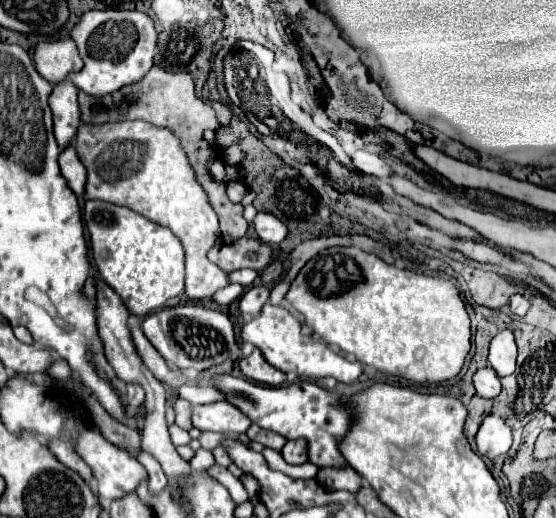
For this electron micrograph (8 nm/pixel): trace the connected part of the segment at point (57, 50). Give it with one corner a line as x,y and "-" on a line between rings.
61,35
51,41
41,41
35,45
35,67
49,81
65,81
71,71
81,71
83,61
77,53
75,41
69,35

